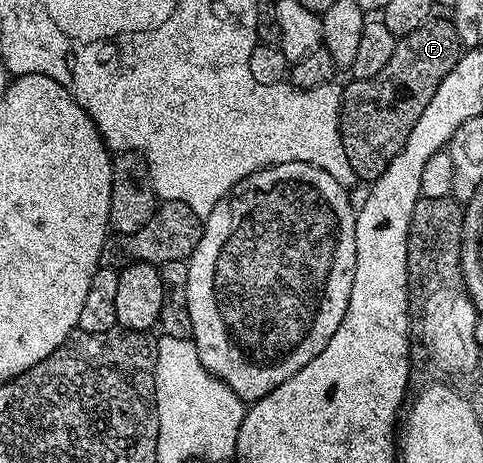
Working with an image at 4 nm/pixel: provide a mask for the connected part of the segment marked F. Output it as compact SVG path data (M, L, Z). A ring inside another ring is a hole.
M436 17L421 24L413 32L396 41L393 57L377 76L348 81L339 99L339 135L349 156L349 168L353 168L360 183L370 184L381 177L385 168L405 148L413 124L421 120L425 104L433 100L433 92L449 76L461 53L461 43L455 31L454 21Z

